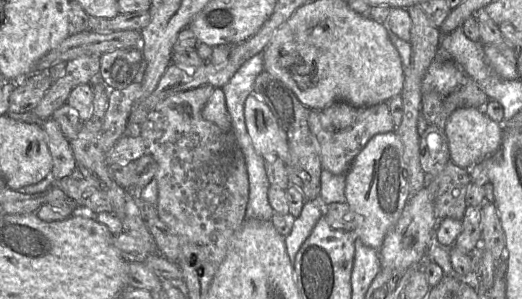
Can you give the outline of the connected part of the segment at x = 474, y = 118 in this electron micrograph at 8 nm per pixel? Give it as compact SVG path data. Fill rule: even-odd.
M463 108L455 110L444 128L451 161L464 169L471 169L474 165L492 157L499 151L503 139L503 125L491 120L483 109Z

